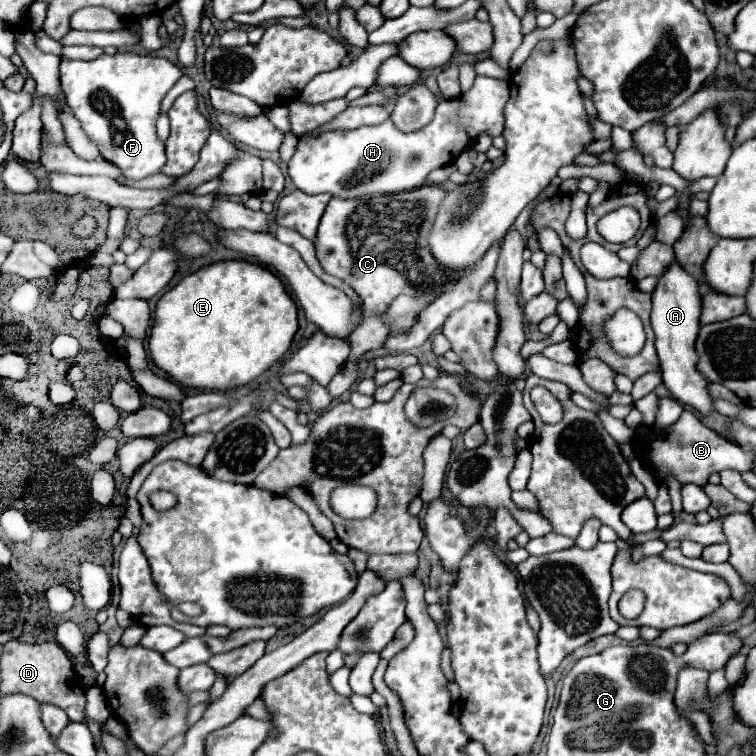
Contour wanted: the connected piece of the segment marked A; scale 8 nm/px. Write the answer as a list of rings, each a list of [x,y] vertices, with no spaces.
[[[674,260],[658,278],[658,284],[652,292],[652,330],[656,334],[656,352],[660,358],[662,380],[670,394],[702,414],[712,412],[712,398],[706,390],[706,378],[696,370],[696,350],[694,342],[700,330],[700,286],[696,278],[692,278],[678,260]]]

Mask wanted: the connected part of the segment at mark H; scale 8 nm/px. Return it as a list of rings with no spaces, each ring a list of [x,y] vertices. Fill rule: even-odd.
[[[476,76],[472,88],[458,98],[442,100],[436,106],[434,120],[422,130],[404,134],[390,120],[378,126],[358,130],[334,130],[318,136],[302,136],[288,162],[288,174],[294,186],[306,194],[330,194],[352,200],[372,194],[396,194],[420,188],[426,176],[458,160],[482,134],[494,138],[504,130],[504,104],[508,100],[508,82]]]

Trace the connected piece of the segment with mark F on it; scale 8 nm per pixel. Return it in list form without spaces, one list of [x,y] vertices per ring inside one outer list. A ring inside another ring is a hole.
[[[124,52],[114,56],[102,54],[90,62],[62,58],[60,76],[70,110],[108,162],[126,174],[130,172],[126,176],[130,180],[162,172],[166,154],[164,144],[156,138],[156,120],[162,98],[182,76],[178,66],[166,58]]]

